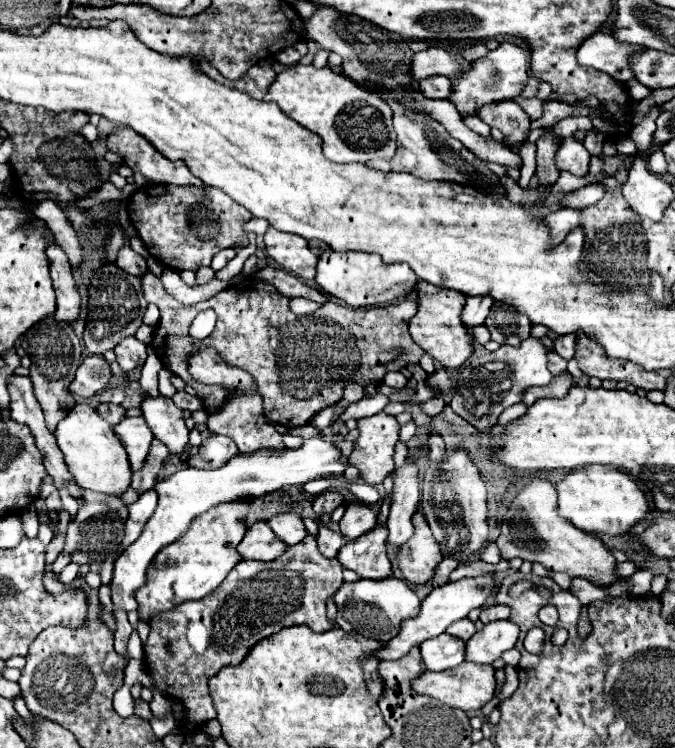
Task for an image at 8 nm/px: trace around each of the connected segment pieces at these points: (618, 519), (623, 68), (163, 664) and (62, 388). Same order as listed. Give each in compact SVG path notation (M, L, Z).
M584 466L570 472L560 482L556 482L562 518L570 520L576 528L590 534L606 536L626 536L630 528L642 522L650 512L650 502L636 482L612 468L612 466Z
M596 32L582 42L576 56L582 66L592 66L620 82L628 82L634 78L628 58L640 50L644 50L644 46L620 42L610 32Z
M309 533L302 544L290 546L288 552L280 556L280 560L272 560L272 562L242 560L224 578L220 588L216 588L208 596L192 602L182 602L176 608L156 614L156 618L150 620L150 634L148 640L144 642L144 668L152 678L154 686L164 696L182 704L184 708L182 726L193 732L198 726L216 718L216 710L208 692L208 680L212 676L216 676L224 666L240 664L256 642L284 628L302 626L302 624L312 628L314 632L326 632L334 628L334 622L326 614L326 598L334 594L340 586L342 586L342 564L338 560L324 558L318 552L316 539Z
M54 316L42 320L40 324L32 326L22 340L22 348L26 350L28 358L32 360L30 366L30 380L34 386L34 394L36 400L40 402L42 410L44 410L44 418L46 418L46 426L50 428L50 432L56 430L56 424L66 416L66 412L72 410L72 406L76 404L74 396L70 394L68 386L74 380L74 372L82 362L82 346L78 336L74 334L70 324L56 324Z

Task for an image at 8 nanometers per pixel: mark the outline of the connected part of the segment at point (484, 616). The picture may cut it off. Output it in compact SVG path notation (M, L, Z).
M501 604L487 607L481 612L479 619L483 624L487 624L500 619L501 613L510 613L510 608Z

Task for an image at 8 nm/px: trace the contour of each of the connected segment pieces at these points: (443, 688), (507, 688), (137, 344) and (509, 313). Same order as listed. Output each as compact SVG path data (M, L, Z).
M464 662L458 668L450 668L444 672L424 672L424 676L414 680L414 688L420 694L428 694L440 700L442 704L470 712L470 710L480 710L484 704L488 704L494 698L496 678L494 678L494 668L490 664Z
M505 666L505 682L500 692L495 696L501 696L501 701L509 698L519 686L518 668Z
M134 336L122 340L114 348L114 352L116 352L116 362L120 364L120 368L124 372L128 372L128 370L132 370L136 366L142 366L144 360L146 360L146 356L148 356L146 354L146 344L140 342L140 340L136 340Z
M500 304L492 306L486 322L484 322L492 334L492 340L498 344L510 344L518 346L524 338L530 336L530 320L528 316L520 314L516 308Z

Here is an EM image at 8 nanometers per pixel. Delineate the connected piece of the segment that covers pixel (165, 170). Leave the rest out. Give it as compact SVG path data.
M116 128L108 136L108 148L112 152L124 154L126 166L130 166L134 172L144 174L144 178L150 182L176 186L204 186L200 180L196 180L196 176L188 172L184 160L168 160L148 140L144 140L144 136L132 132L130 128Z

